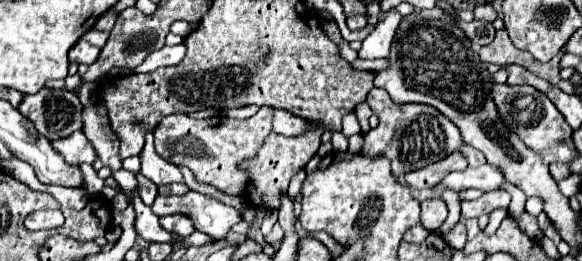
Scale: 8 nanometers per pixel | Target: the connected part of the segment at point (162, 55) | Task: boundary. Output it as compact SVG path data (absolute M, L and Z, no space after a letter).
M178 44L178 46L164 46L156 52L152 52L136 70L134 73L148 73L160 66L176 66L184 60L186 56L186 46L184 44Z

